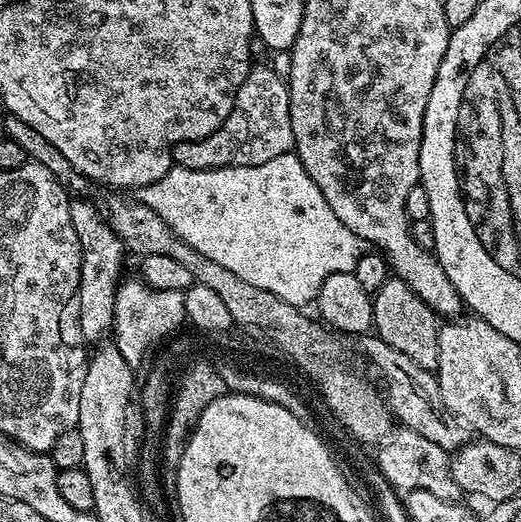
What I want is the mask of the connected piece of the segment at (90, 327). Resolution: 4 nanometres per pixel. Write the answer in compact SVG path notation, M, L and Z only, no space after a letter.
M73 200L70 201L69 211L71 212L71 225L75 227L75 236L79 236L79 248L81 249L79 288L75 299L75 326L81 329L86 343L100 344L110 337L113 329L115 296L118 286L123 281L121 269L125 266L127 251L119 240L119 236L115 236L115 232L107 224L105 215L94 203L92 206L89 202Z

